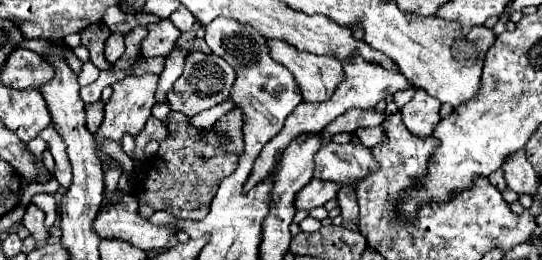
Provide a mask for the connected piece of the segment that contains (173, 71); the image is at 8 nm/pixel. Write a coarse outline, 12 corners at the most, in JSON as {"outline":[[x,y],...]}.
{"outline":[[175,48],[167,58],[157,84],[157,104],[167,102],[167,92],[181,76],[189,52]]}

